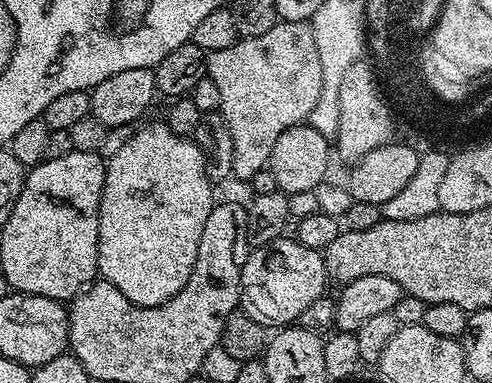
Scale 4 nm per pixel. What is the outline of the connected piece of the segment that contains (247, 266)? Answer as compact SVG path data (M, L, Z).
M285 235L265 245L257 245L249 252L242 267L239 308L250 315L254 323L288 327L299 322L302 311L306 311L314 299L325 296L324 285L328 284L323 252L306 247L295 236Z

